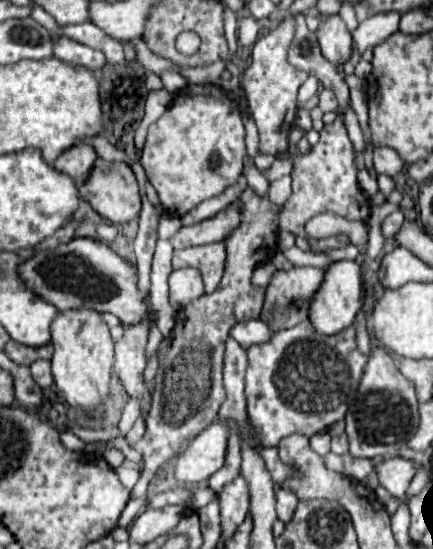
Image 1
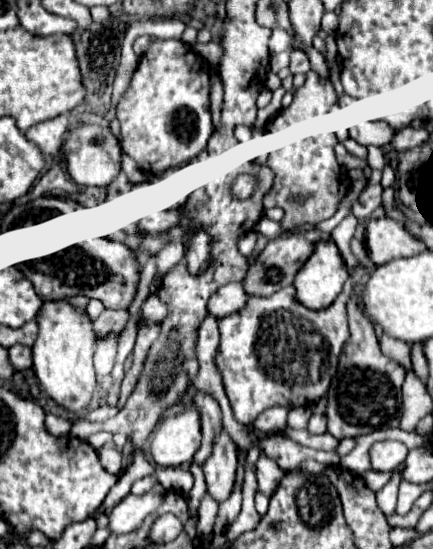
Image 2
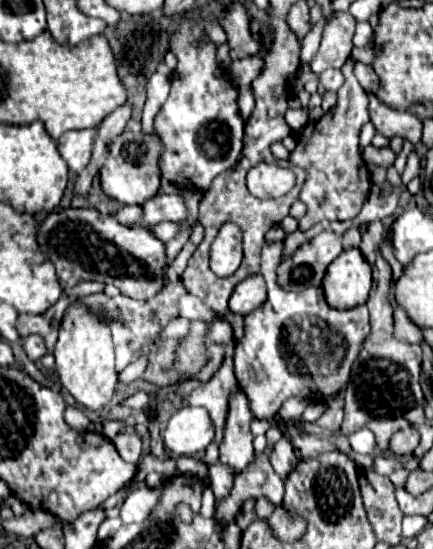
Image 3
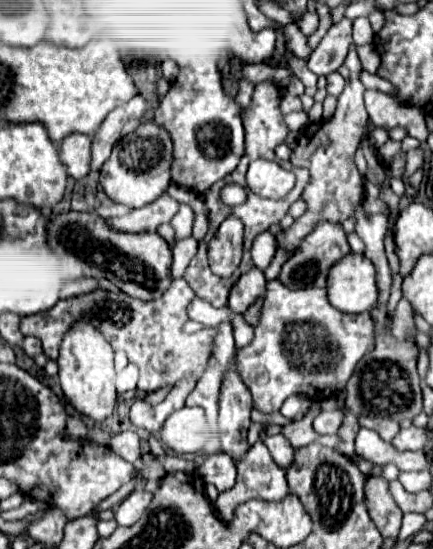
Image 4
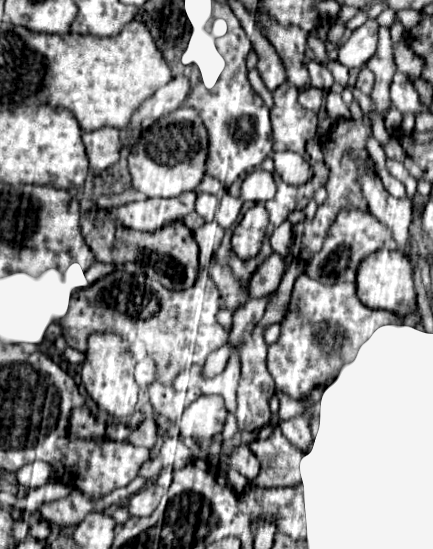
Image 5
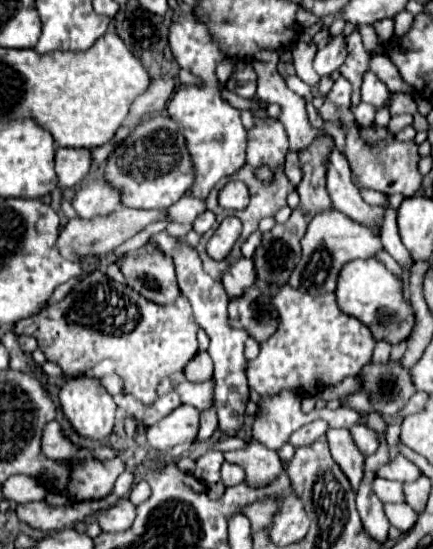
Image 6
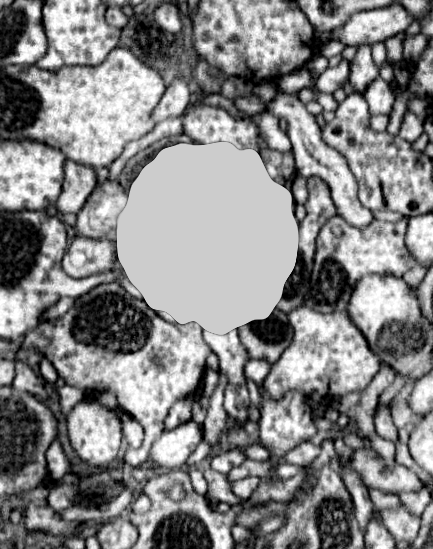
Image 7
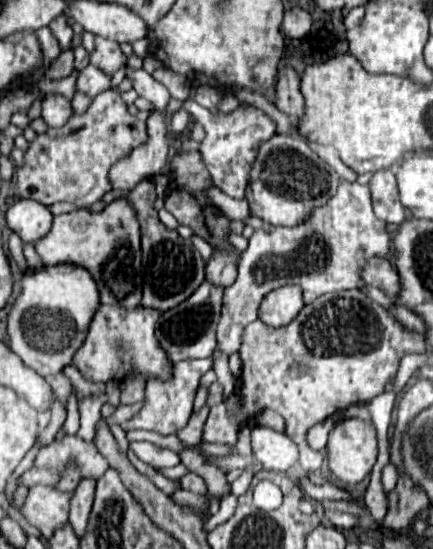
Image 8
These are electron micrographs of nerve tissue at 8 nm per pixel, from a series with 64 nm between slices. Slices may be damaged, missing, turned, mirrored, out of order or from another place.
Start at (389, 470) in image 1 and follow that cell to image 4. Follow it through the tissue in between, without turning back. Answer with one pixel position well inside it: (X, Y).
(411, 439)

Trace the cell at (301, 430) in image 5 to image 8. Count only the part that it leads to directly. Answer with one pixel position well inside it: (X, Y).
(168, 405)

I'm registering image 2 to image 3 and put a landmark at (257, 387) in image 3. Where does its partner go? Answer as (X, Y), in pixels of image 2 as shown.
(237, 390)

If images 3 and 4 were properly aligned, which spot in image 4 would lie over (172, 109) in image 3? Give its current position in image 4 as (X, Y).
(172, 109)

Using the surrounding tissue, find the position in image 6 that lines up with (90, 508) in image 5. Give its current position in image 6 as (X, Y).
(71, 521)

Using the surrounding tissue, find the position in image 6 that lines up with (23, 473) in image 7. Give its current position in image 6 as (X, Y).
(16, 459)

